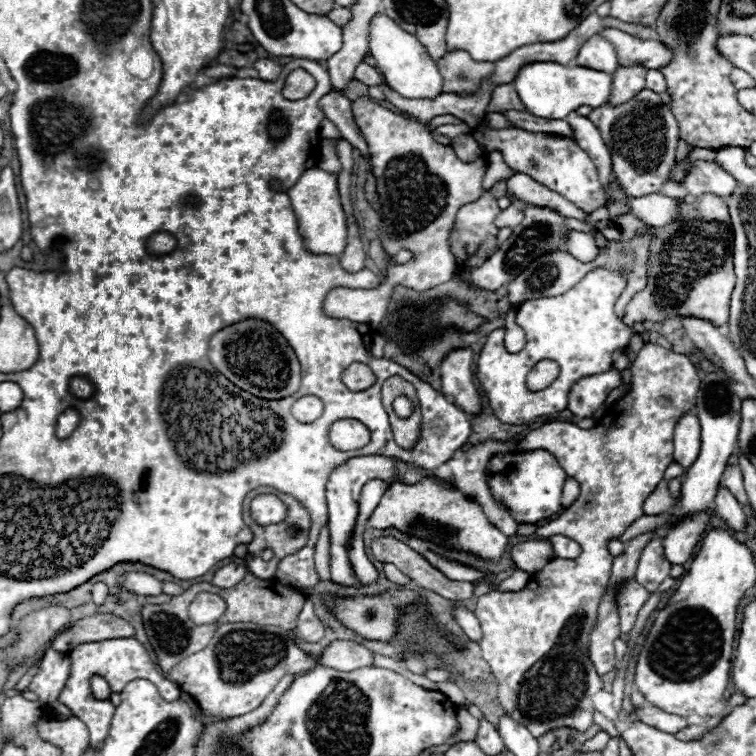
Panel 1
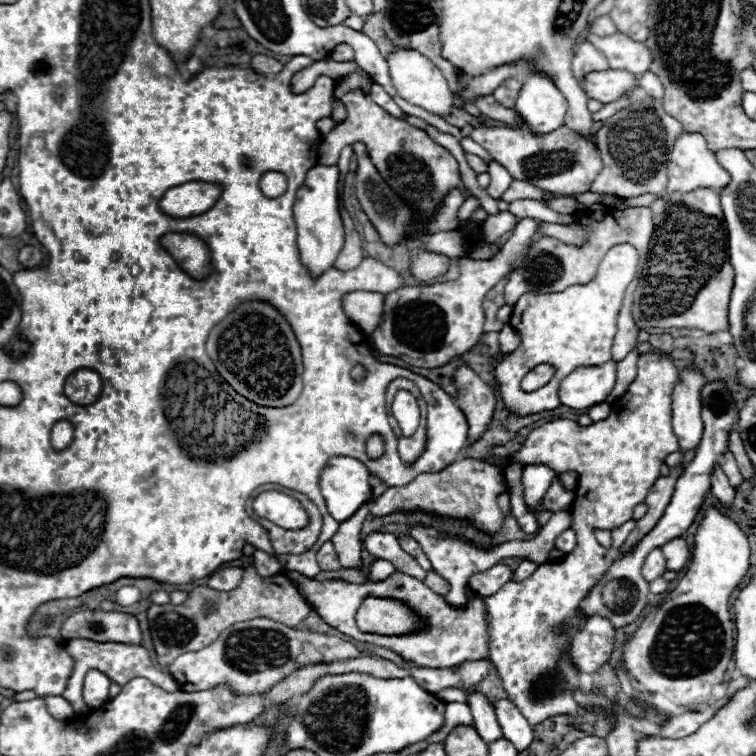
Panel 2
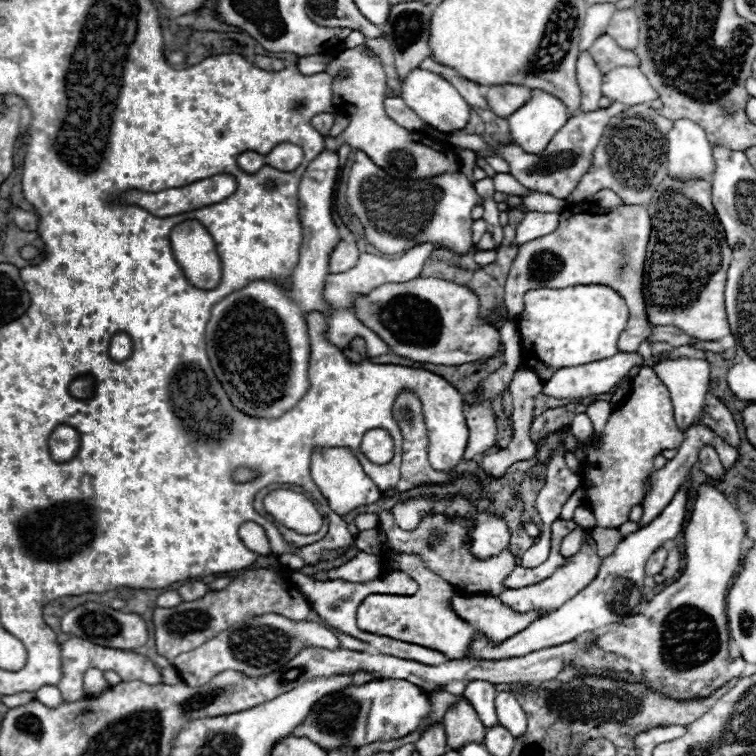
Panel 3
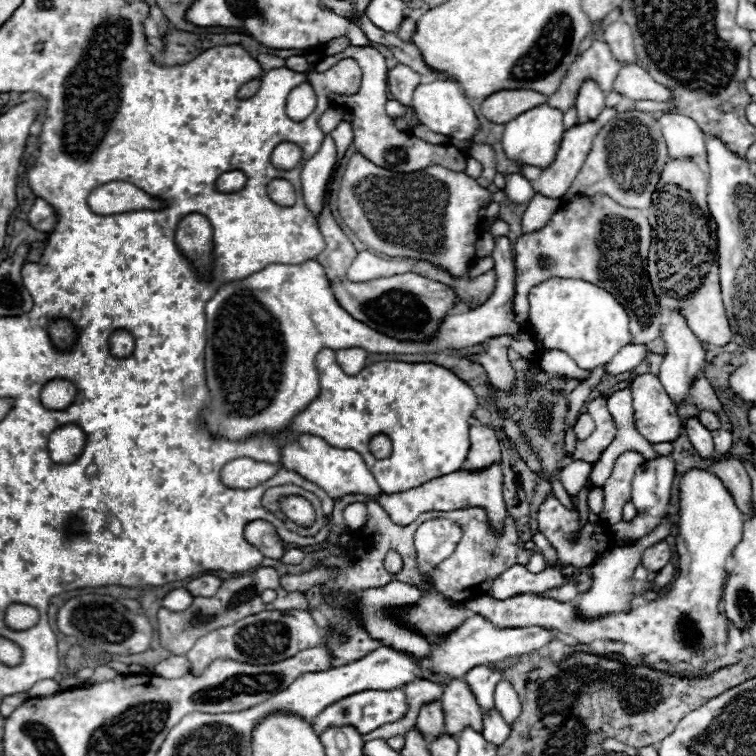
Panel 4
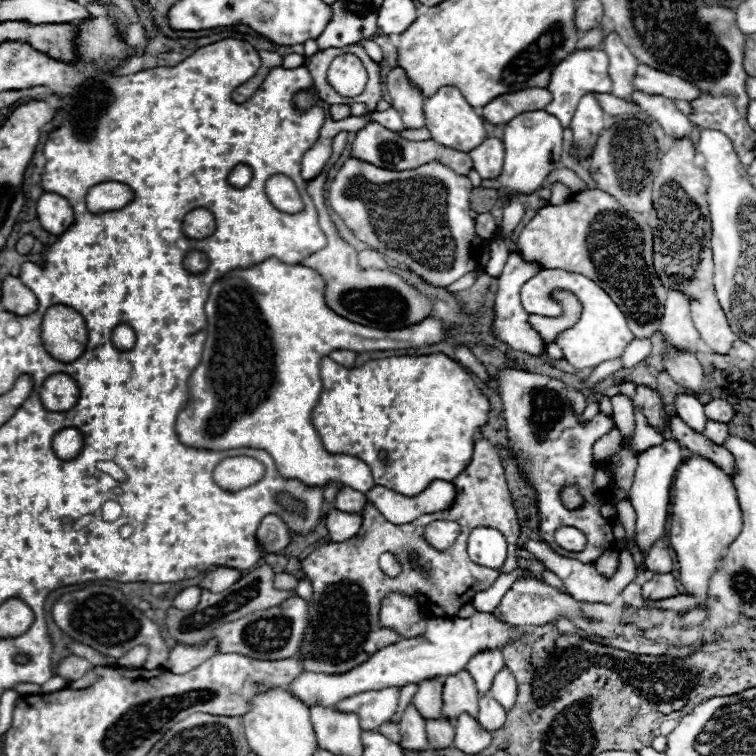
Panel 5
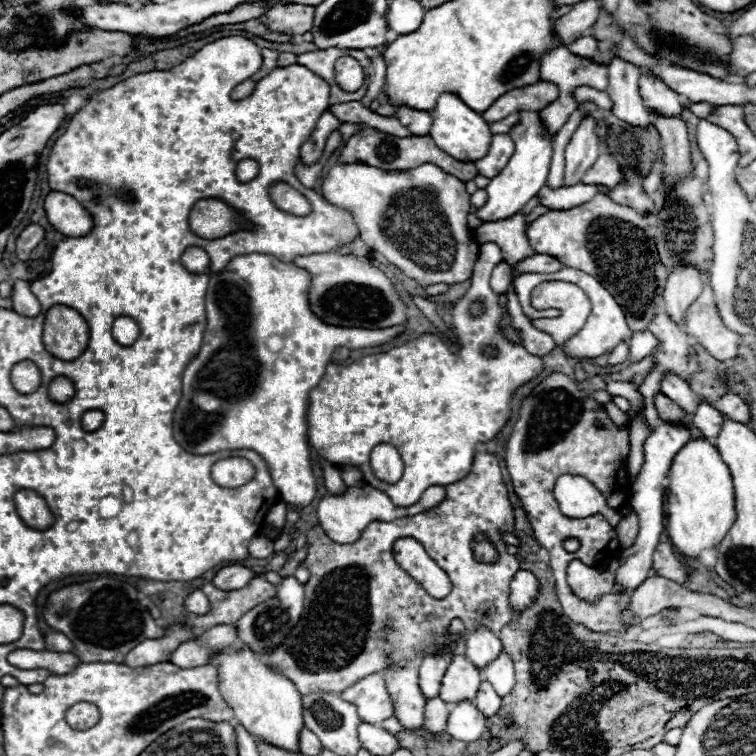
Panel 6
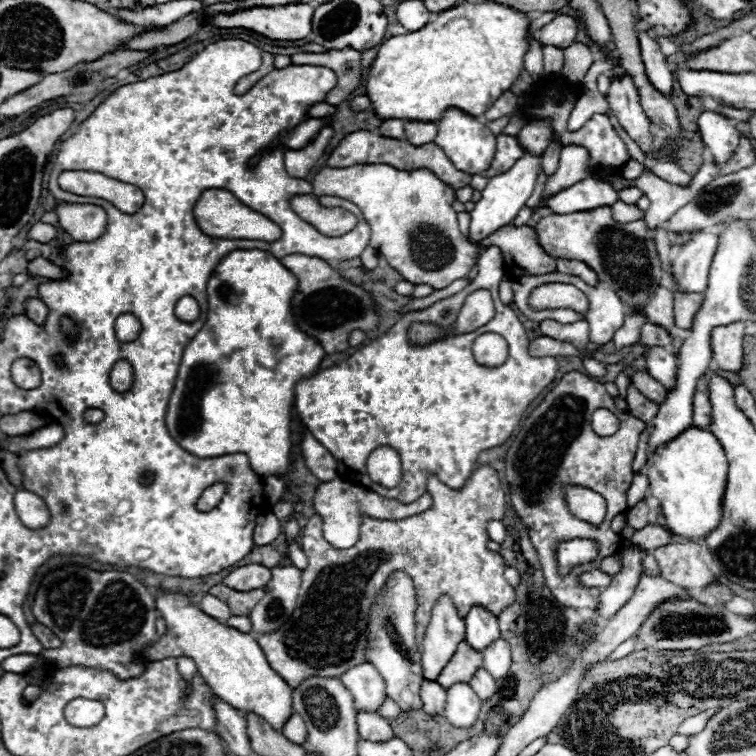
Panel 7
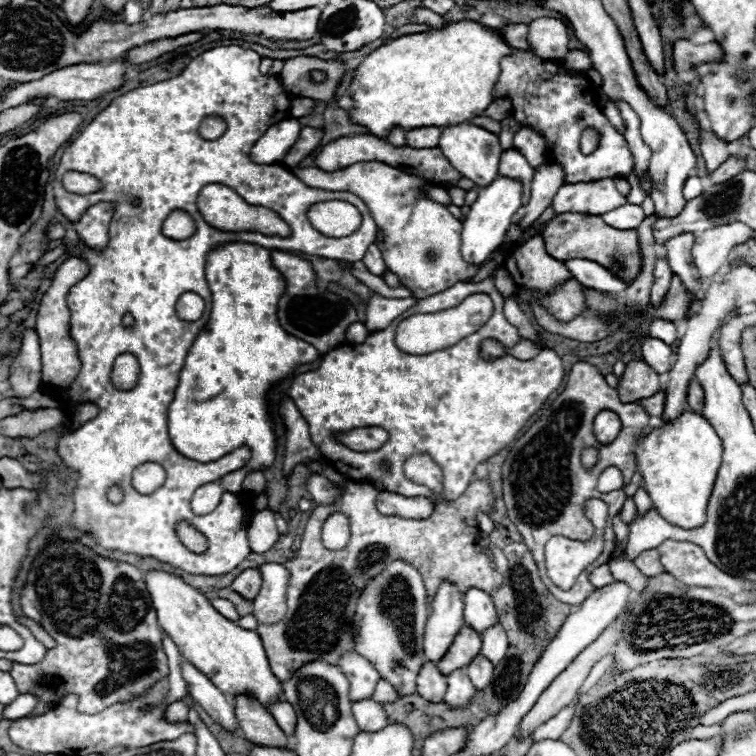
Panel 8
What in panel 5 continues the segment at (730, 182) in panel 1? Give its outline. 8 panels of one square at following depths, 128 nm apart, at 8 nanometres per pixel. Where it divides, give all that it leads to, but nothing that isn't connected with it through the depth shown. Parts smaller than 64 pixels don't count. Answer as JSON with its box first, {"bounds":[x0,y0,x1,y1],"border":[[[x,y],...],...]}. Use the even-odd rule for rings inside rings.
{"bounds":[634,92,692,138],"border":[[[634,92],[634,102],[640,104],[644,112],[648,112],[670,138],[678,136],[688,136],[692,132],[692,122],[688,116],[684,116],[678,108],[676,102],[664,96],[652,96],[644,92]]]}

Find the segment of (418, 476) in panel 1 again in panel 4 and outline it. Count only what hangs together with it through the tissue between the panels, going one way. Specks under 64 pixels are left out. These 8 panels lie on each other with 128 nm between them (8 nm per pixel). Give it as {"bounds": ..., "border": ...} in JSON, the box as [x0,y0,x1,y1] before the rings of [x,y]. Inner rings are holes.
{"bounds":[280,436,382,498],"border":[[[312,436],[312,438],[296,438],[296,440],[288,440],[282,450],[280,450],[280,464],[286,470],[294,470],[318,484],[322,490],[326,490],[326,494],[330,498],[340,498],[344,494],[366,494],[366,496],[378,496],[382,490],[378,488],[376,478],[372,476],[372,472],[368,470],[368,466],[364,464],[362,456],[354,450],[340,450],[340,448],[332,448],[328,446],[320,436]]]}

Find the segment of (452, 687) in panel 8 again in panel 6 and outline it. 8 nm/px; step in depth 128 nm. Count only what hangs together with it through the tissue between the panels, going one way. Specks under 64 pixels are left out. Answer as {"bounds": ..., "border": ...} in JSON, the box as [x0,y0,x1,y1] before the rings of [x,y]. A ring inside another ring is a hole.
{"bounds":[446,700,486,742],"border":[[[462,700],[462,702],[456,702],[450,706],[446,732],[450,736],[454,736],[456,740],[472,742],[482,736],[484,728],[486,728],[486,718],[484,718],[484,714],[480,714],[480,710],[474,706],[474,702]]]}

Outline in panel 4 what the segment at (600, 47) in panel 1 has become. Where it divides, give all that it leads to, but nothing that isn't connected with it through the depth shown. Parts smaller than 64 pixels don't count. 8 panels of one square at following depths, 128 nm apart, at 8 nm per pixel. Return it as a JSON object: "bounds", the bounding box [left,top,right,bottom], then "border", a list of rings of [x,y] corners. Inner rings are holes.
{"bounds":[576,82,606,124],"border":[[[586,82],[580,88],[578,100],[576,100],[576,114],[578,114],[578,122],[576,124],[594,122],[604,108],[606,108],[604,92],[600,92],[596,82]]]}

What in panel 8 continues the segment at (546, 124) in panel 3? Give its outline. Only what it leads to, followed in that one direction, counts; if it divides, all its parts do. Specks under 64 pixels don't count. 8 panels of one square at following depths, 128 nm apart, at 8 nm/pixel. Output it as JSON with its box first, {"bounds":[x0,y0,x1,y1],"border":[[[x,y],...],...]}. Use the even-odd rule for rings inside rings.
{"bounds":[462,178,522,264],"border":[[[496,178],[490,186],[478,190],[476,202],[470,206],[470,212],[462,224],[462,258],[470,264],[482,264],[502,246],[506,232],[512,224],[512,216],[522,206],[522,184],[512,178]]]}

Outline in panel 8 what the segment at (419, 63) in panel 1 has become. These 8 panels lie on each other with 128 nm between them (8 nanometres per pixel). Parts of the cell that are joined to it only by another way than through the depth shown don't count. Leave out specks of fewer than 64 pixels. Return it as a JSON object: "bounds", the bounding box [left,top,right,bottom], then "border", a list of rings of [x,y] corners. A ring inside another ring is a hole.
{"bounds":[440,124,502,186],"border":[[[456,124],[456,126],[448,126],[442,130],[440,136],[440,150],[442,154],[448,158],[448,162],[452,162],[452,166],[468,180],[472,180],[476,186],[488,186],[492,180],[498,178],[498,164],[500,164],[500,156],[502,156],[502,148],[498,142],[498,136],[474,126],[474,124]]]}

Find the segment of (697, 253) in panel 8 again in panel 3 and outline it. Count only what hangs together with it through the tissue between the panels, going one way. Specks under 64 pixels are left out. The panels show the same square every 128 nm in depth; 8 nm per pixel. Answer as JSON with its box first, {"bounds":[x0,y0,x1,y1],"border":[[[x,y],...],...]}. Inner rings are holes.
{"bounds":[654,358,710,432],"border":[[[674,358],[656,364],[654,370],[668,386],[678,428],[682,432],[688,430],[704,408],[710,384],[710,364],[696,358]]]}

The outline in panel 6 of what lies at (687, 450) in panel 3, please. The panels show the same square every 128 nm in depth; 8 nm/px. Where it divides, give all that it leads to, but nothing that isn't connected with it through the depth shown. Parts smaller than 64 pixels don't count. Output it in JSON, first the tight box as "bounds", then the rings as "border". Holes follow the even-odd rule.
{"bounds":[714,392,750,422],"border":[[[728,392],[726,396],[722,396],[718,402],[714,402],[716,410],[720,410],[722,414],[726,414],[728,418],[736,418],[736,422],[750,422],[750,408],[748,404],[734,392]]]}

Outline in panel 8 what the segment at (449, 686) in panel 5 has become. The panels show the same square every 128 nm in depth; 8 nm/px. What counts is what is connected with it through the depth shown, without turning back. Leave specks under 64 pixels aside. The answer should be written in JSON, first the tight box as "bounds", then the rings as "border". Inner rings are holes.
{"bounds":[438,626,482,676],"border":[[[462,626],[462,630],[456,634],[452,646],[444,654],[444,658],[438,660],[440,672],[444,676],[448,676],[452,670],[468,666],[468,662],[472,662],[472,658],[480,652],[480,646],[482,646],[482,636],[474,628]]]}

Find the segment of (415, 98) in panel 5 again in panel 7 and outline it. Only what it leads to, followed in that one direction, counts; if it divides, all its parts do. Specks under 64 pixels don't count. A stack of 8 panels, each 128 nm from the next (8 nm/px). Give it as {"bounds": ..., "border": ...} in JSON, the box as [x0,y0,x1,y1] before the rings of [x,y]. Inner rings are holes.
{"bounds":[404,120,438,146],"border":[[[408,120],[408,122],[404,122],[404,126],[406,126],[406,140],[416,144],[416,146],[434,142],[434,138],[438,134],[438,124],[436,122],[414,122],[414,120]]]}

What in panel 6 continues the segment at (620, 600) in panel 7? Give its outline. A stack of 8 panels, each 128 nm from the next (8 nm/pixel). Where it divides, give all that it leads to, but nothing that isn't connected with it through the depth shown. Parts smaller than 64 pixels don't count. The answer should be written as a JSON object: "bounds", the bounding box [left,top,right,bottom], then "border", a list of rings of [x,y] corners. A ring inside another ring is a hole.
{"bounds":[616,420,692,594],"border":[[[658,420],[658,426],[652,430],[652,434],[644,442],[644,466],[640,470],[638,480],[632,484],[630,498],[628,498],[630,508],[638,514],[640,530],[638,530],[638,536],[636,536],[634,544],[626,550],[620,550],[620,556],[618,556],[620,568],[616,570],[616,592],[622,592],[622,594],[632,592],[648,578],[648,572],[652,568],[652,554],[654,554],[656,546],[660,544],[660,534],[664,530],[666,474],[668,474],[668,468],[670,468],[670,462],[672,462],[674,454],[690,440],[690,436],[692,434],[684,424]]]}

